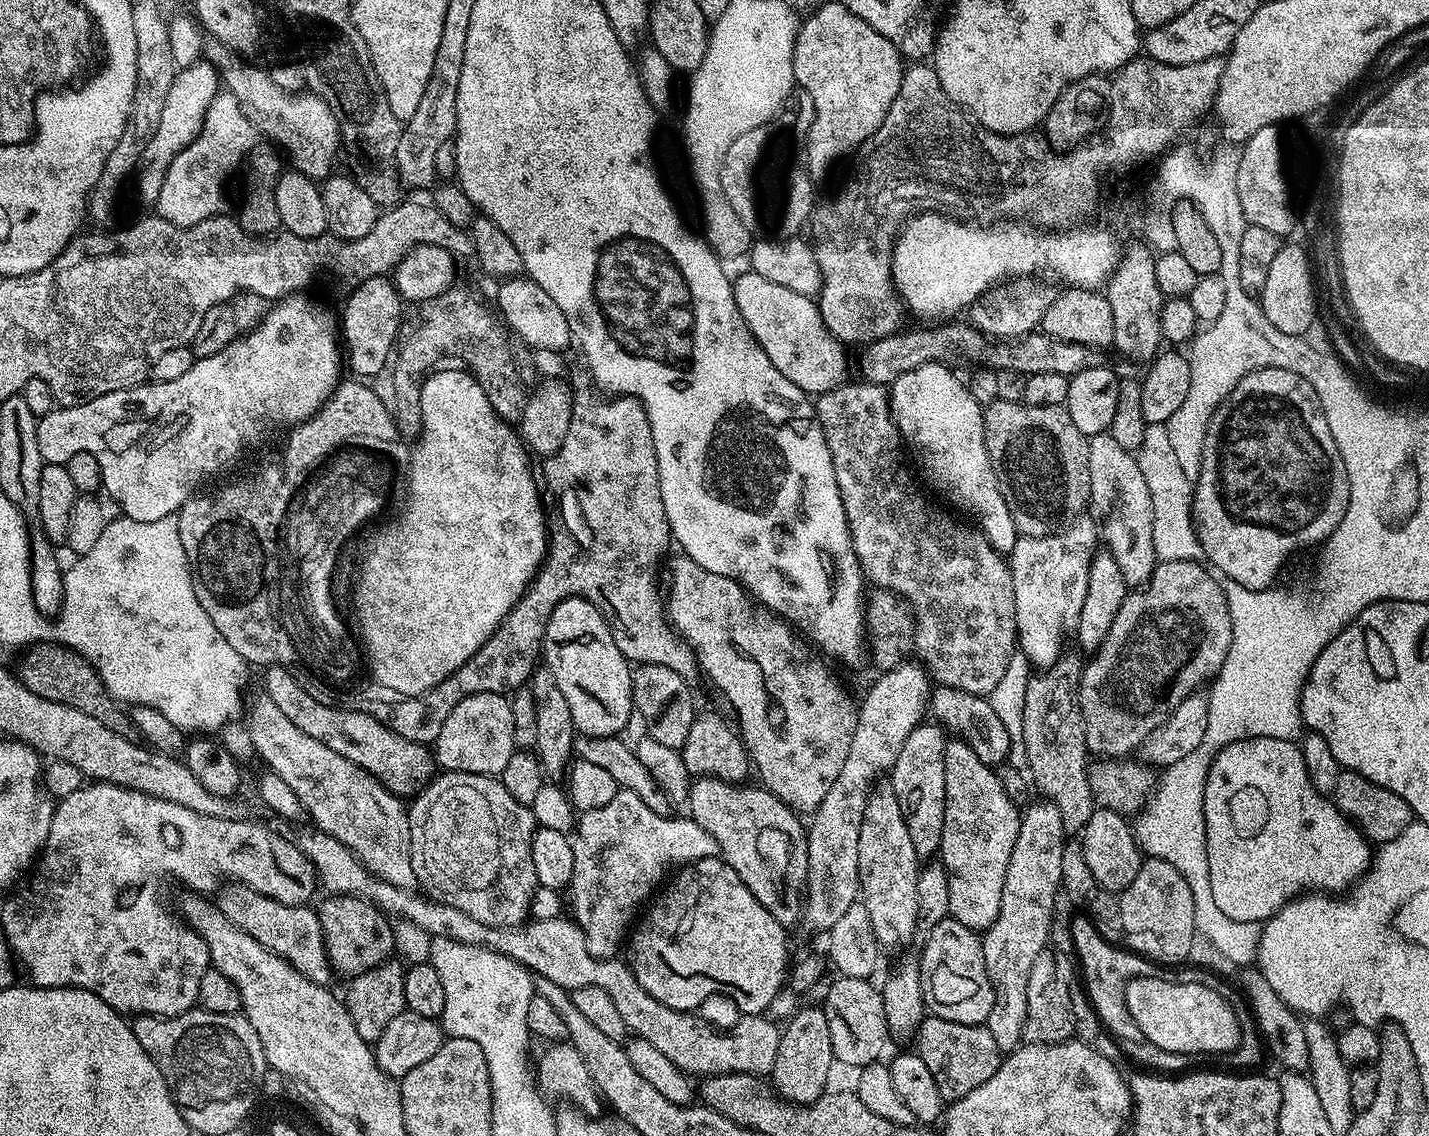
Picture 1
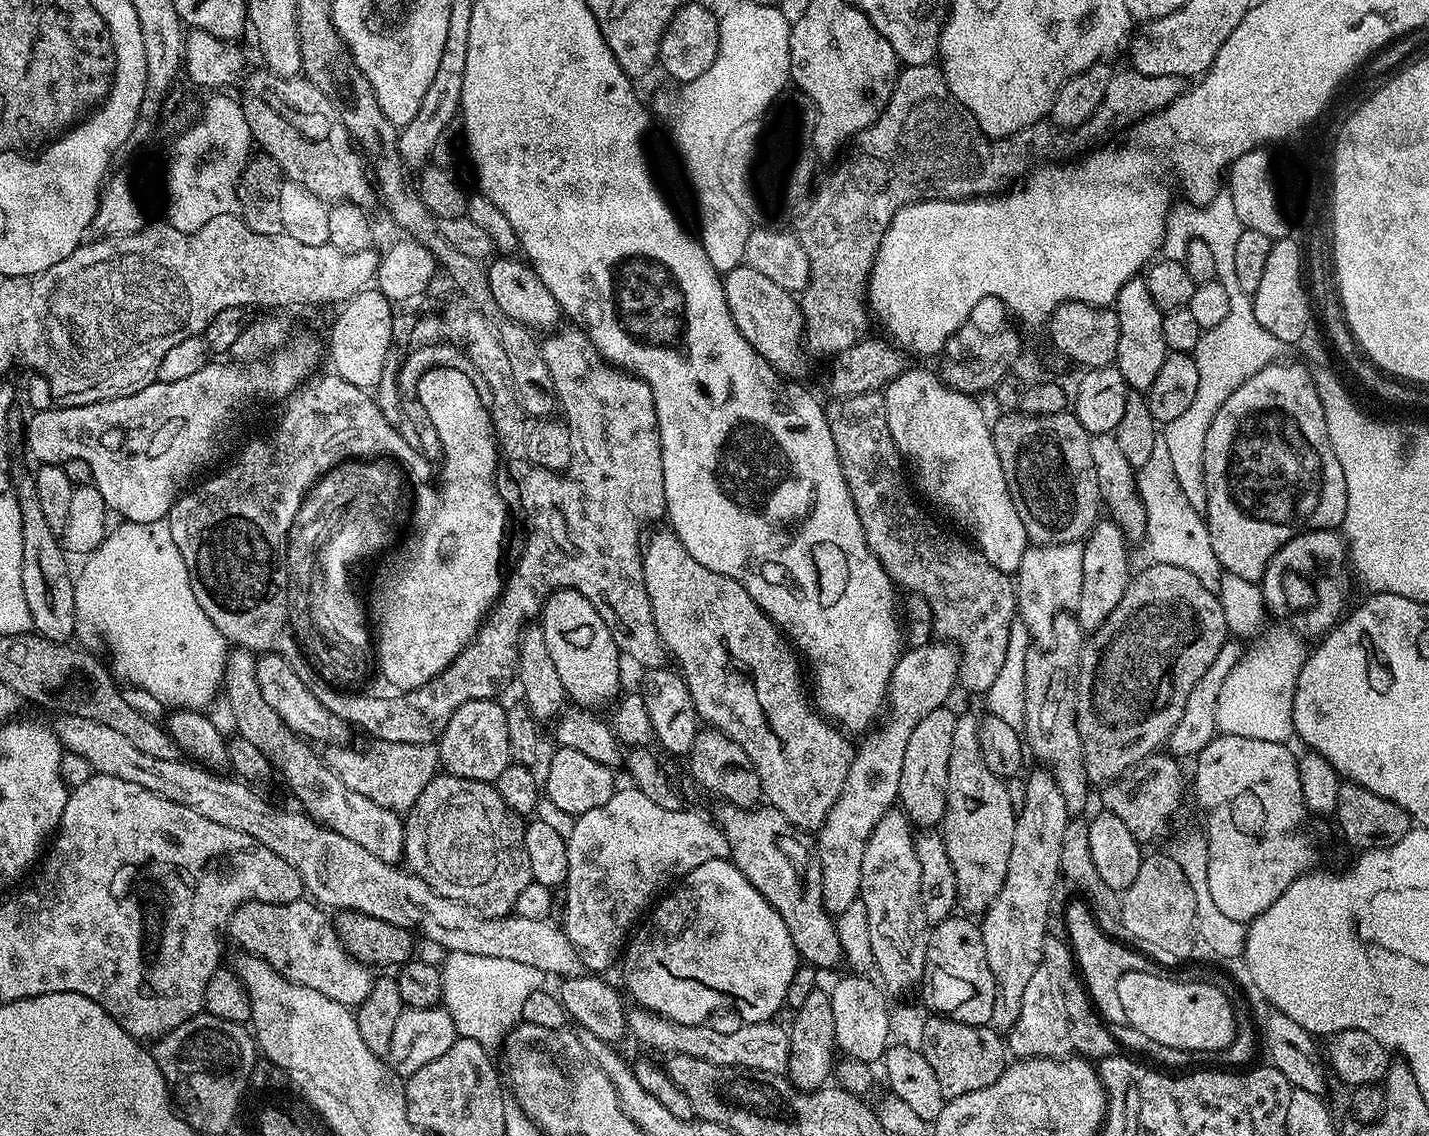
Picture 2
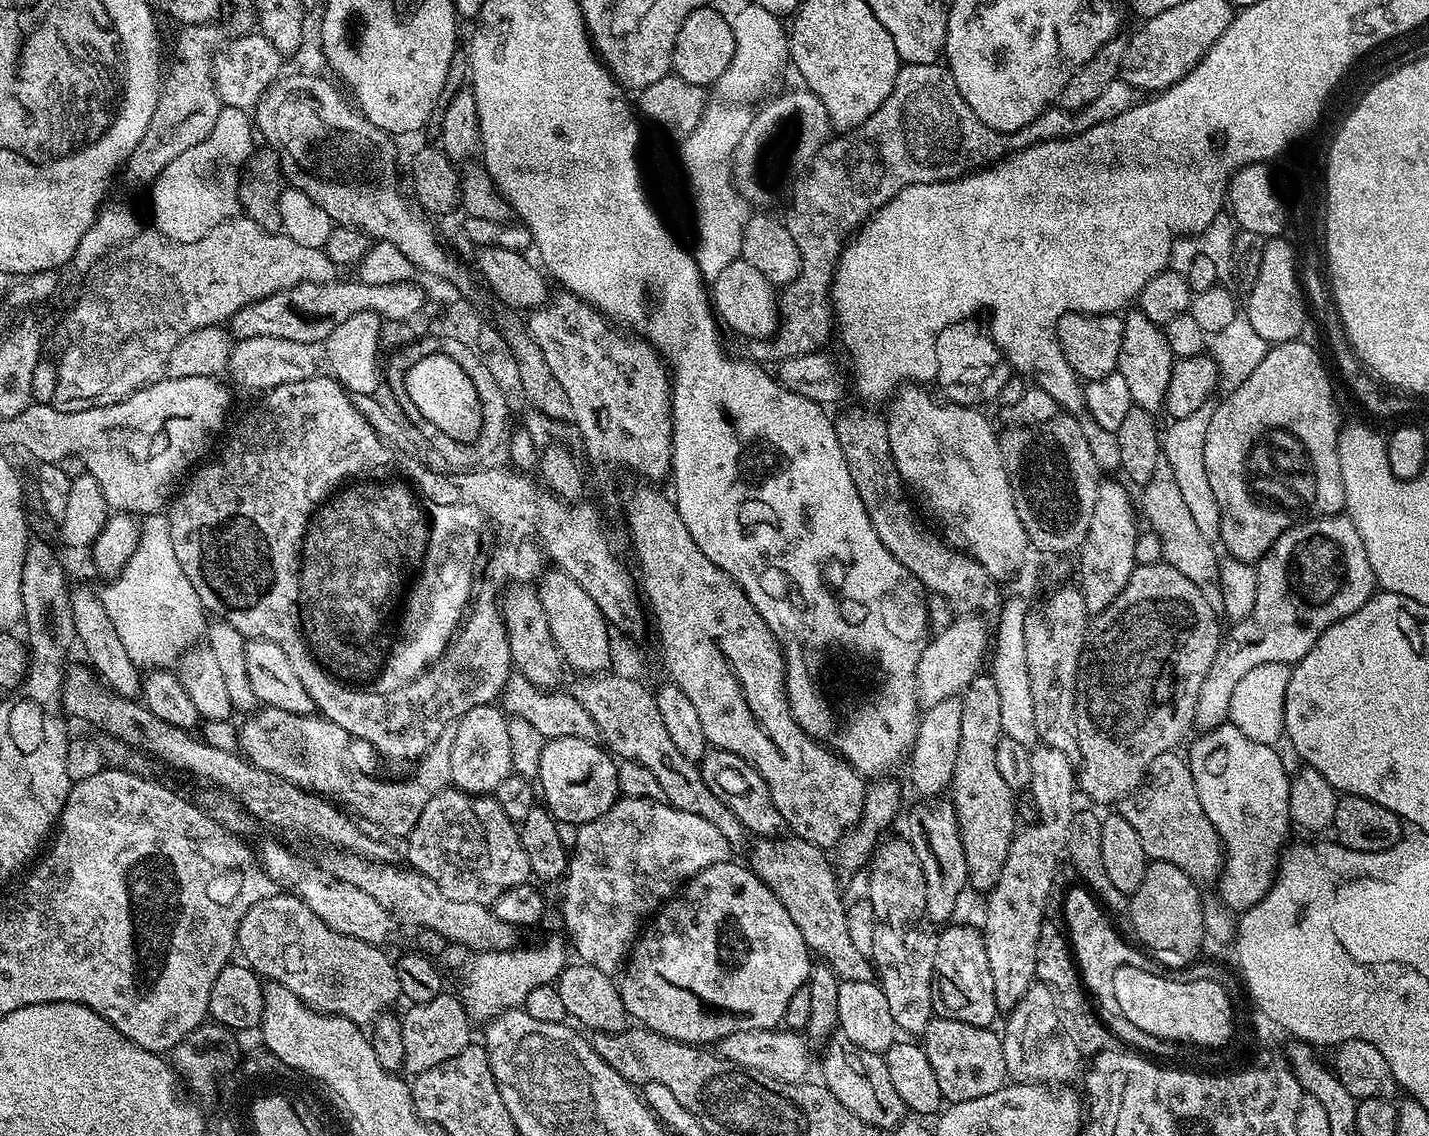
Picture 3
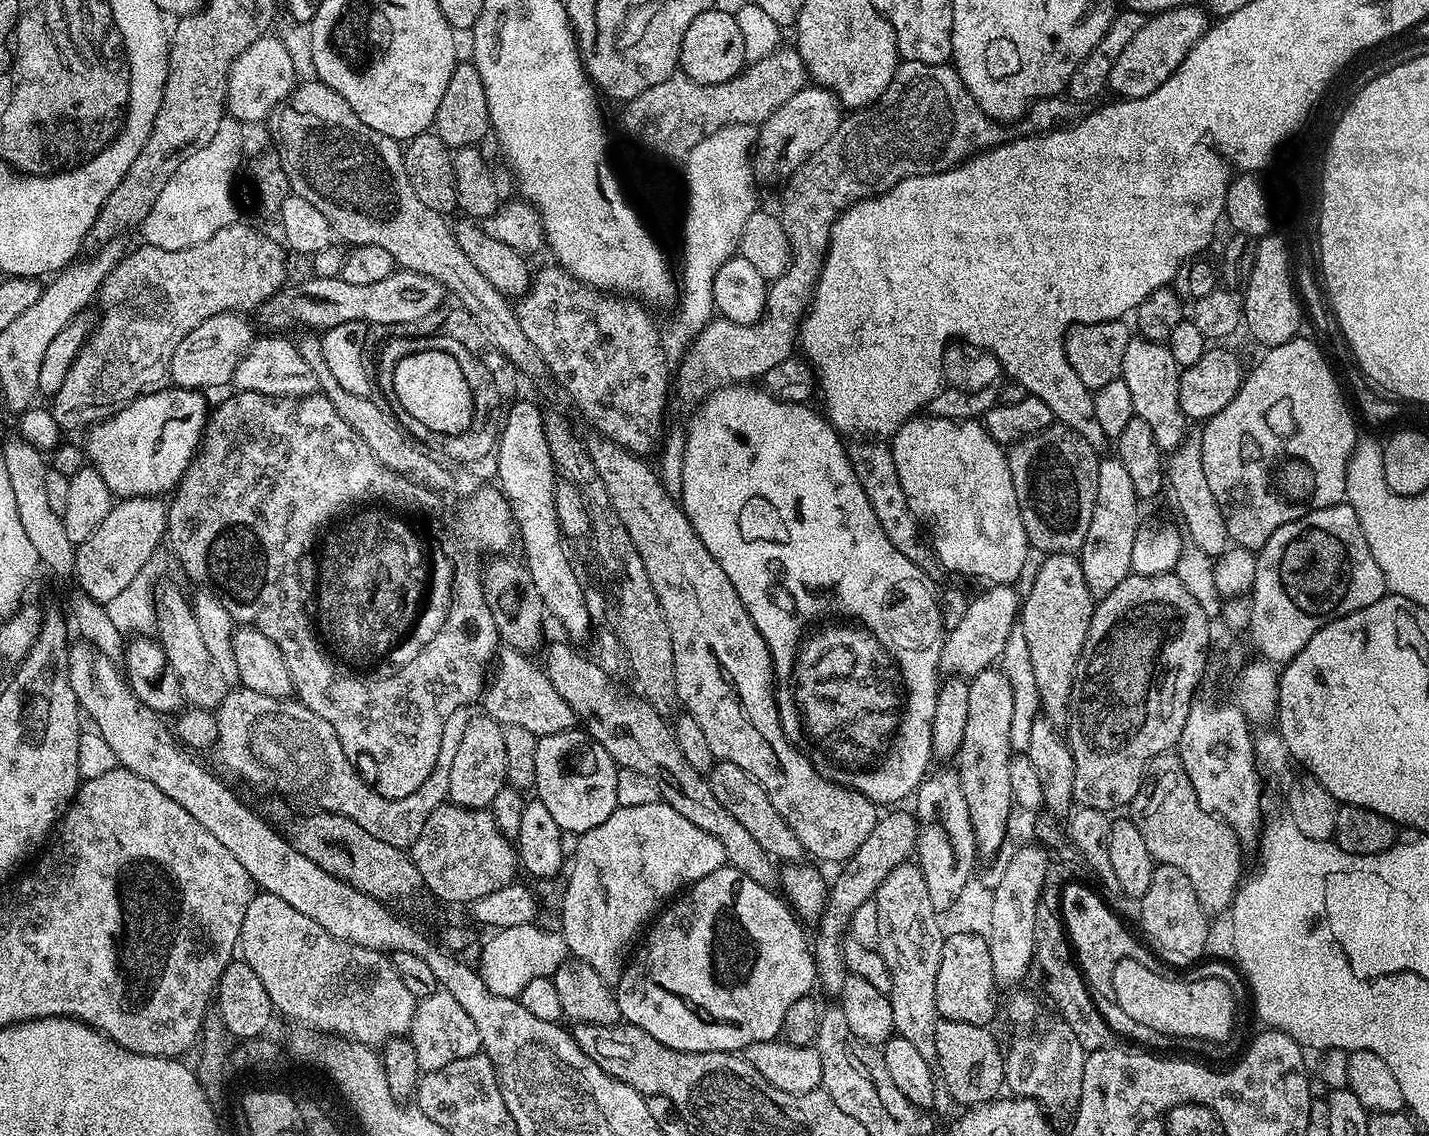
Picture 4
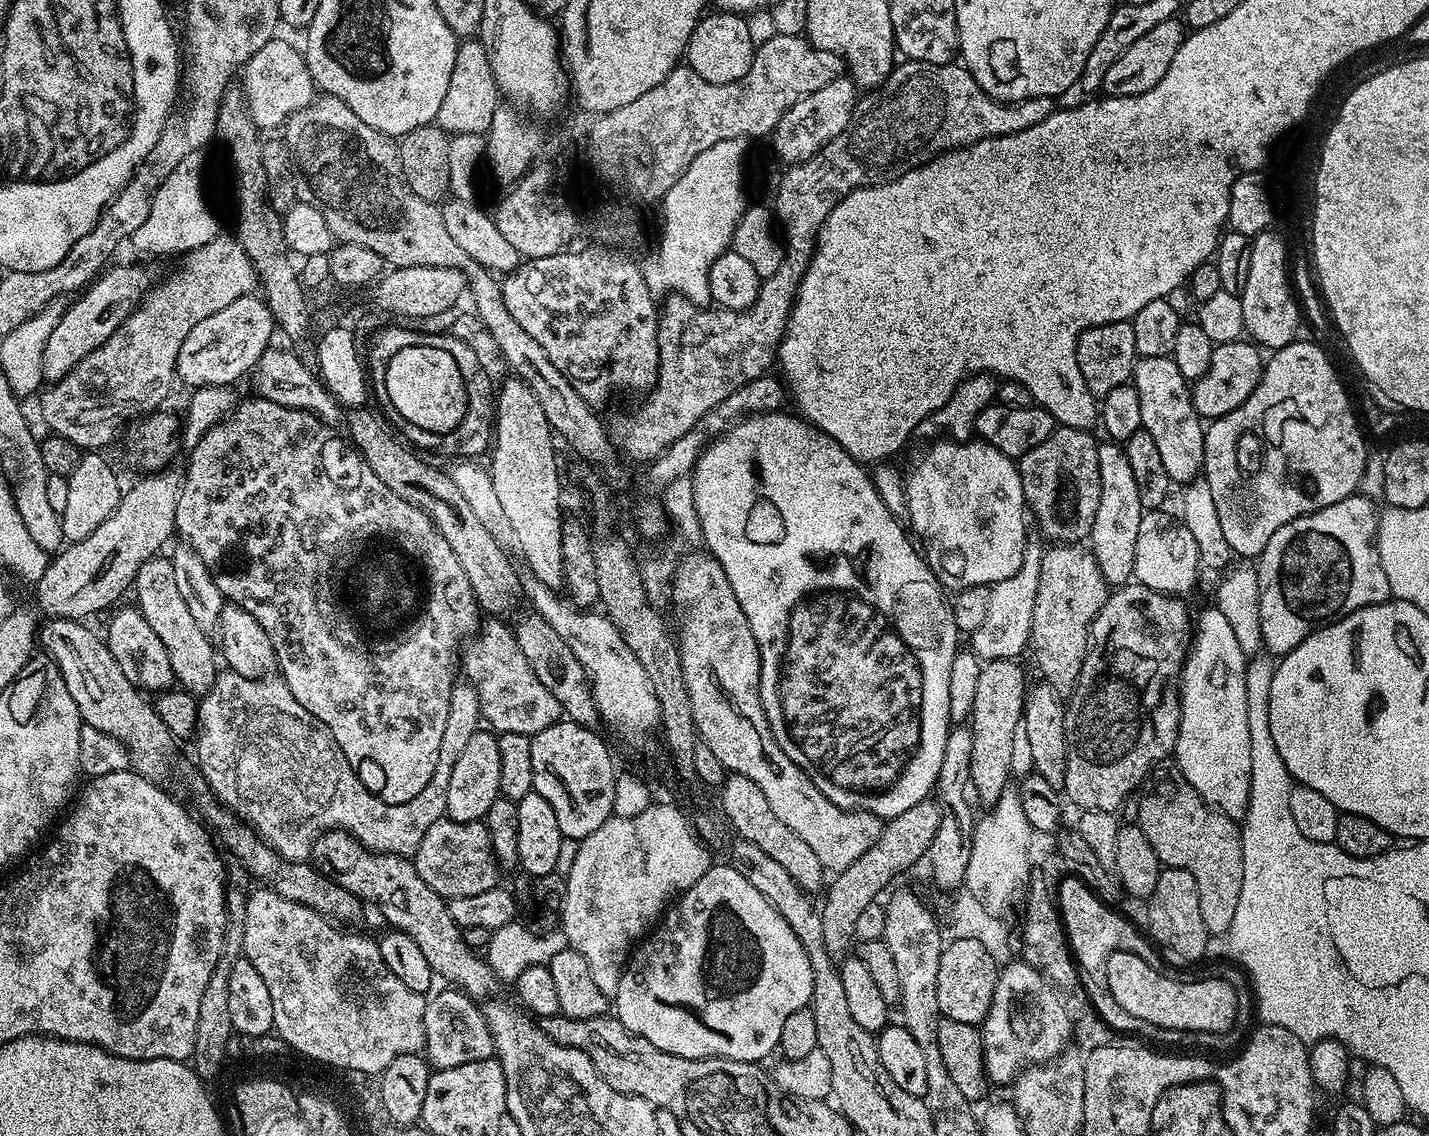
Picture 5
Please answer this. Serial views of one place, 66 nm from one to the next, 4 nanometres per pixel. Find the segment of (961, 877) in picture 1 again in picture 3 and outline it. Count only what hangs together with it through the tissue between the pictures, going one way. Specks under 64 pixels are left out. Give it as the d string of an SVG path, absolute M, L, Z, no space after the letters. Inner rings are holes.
M988 674L975 676L959 699L962 702L962 735L958 741L958 762L954 762L950 799L956 807L956 825L971 887L990 890L998 882L1002 866L1006 866L1012 837L1018 831L1014 789L998 774L995 762L995 748L1003 733L1001 703L998 689Z

